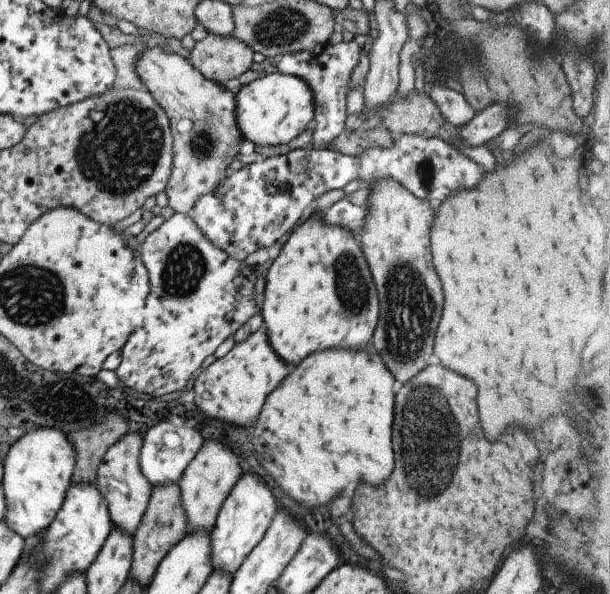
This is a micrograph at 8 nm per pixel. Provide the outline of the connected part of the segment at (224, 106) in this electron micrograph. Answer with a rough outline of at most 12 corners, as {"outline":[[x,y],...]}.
{"outline":[[154,44],[135,72],[169,119],[165,203],[188,215],[244,141],[235,94]]}

